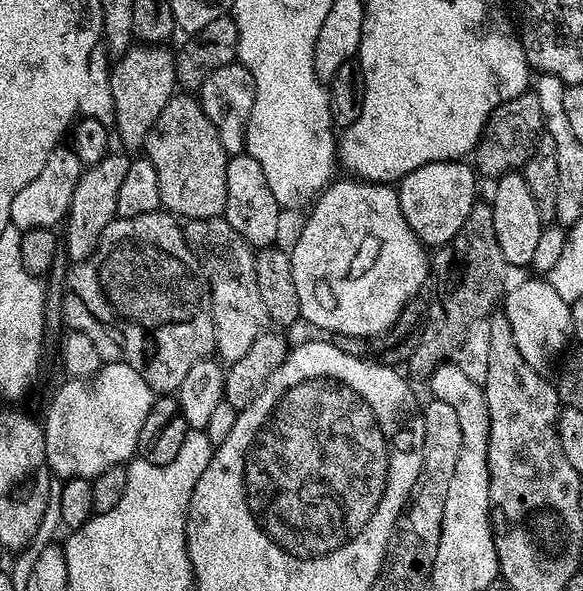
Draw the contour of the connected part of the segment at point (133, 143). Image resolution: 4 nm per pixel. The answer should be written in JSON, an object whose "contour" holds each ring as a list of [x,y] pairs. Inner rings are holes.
{"contour":[[[134,43],[129,50],[120,54],[112,62],[109,70],[111,83],[111,99],[115,99],[115,137],[122,141],[129,151],[140,150],[144,146],[147,135],[159,119],[159,111],[167,107],[173,98],[177,84],[177,63],[172,52],[168,53],[165,45],[147,45]]]}

